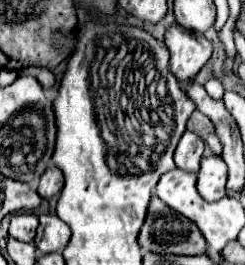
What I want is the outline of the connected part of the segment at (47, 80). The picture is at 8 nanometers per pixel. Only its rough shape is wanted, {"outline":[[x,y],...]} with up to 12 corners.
{"outline":[[27,67],[21,73],[33,75],[45,89],[55,85],[55,75],[43,67]]}

